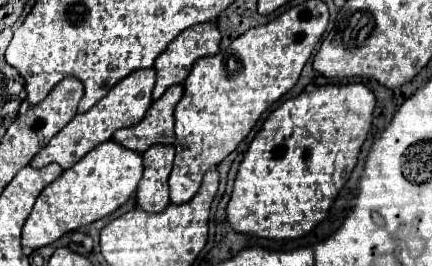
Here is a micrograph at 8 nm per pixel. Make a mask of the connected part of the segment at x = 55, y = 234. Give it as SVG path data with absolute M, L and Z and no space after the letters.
M107 140L85 154L79 164L65 170L61 178L49 184L37 198L33 212L29 214L23 226L21 244L25 248L43 248L59 240L63 234L73 232L85 224L101 220L123 206L129 196L137 190L137 184L143 174L141 154L119 146L113 140Z

